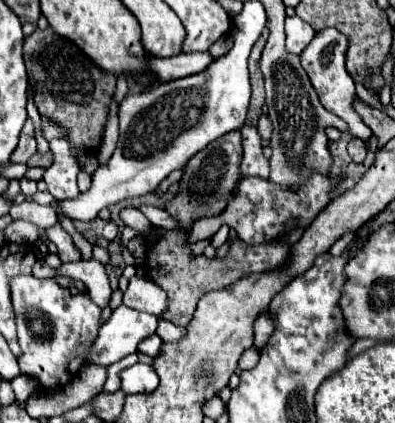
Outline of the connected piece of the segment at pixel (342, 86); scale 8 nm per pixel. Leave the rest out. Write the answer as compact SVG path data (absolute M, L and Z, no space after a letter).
M326 28L324 32L318 32L314 40L304 48L302 52L302 66L308 72L314 90L318 92L318 98L322 106L334 114L338 114L342 120L346 120L348 130L354 137L368 141L372 136L372 130L362 122L362 118L352 110L352 100L356 96L354 80L348 76L344 68L344 52L348 50L348 38L342 32L336 32L334 28Z

